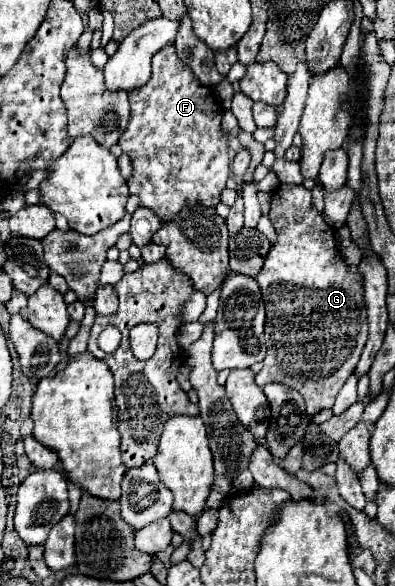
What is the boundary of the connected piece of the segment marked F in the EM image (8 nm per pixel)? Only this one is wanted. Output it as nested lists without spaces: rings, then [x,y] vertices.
[[[169,44],[161,48],[153,56],[153,70],[149,82],[129,94],[131,118],[129,126],[123,132],[119,146],[131,158],[133,176],[129,178],[129,192],[137,194],[141,206],[151,208],[165,222],[171,220],[185,204],[207,204],[215,206],[219,202],[219,194],[225,188],[229,178],[229,158],[227,158],[227,134],[219,130],[223,108],[219,108],[217,96],[211,88],[201,86],[193,72],[183,66],[183,62],[175,54],[175,46]]]

